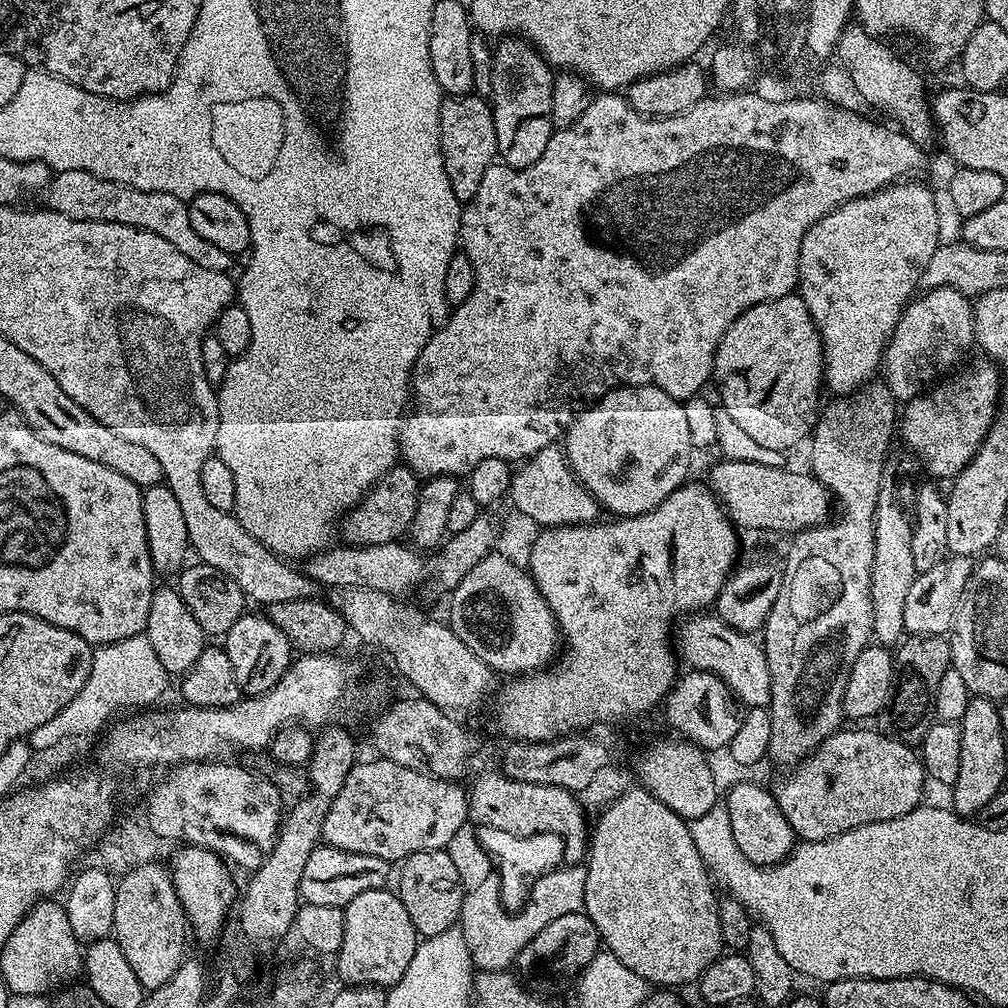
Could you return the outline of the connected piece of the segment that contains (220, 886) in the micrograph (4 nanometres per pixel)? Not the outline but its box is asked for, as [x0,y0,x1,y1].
[170,846,238,940]

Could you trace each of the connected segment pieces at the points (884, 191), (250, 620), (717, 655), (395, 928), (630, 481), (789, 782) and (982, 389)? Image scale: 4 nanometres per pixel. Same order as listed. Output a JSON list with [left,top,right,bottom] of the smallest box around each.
[[798,182,942,398],[222,614,294,697],[678,614,772,709],[334,887,418,990],[562,384,694,518],[774,726,925,841],[898,359,1002,478]]

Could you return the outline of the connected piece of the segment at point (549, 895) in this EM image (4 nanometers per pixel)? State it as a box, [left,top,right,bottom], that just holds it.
[458,865,585,972]

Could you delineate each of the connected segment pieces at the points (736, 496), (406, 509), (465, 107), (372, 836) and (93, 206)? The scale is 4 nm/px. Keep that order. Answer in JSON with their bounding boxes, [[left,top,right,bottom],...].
[[706,459,834,534],[343,466,420,545],[440,94,497,202],[323,758,469,862],[42,170,234,273]]

